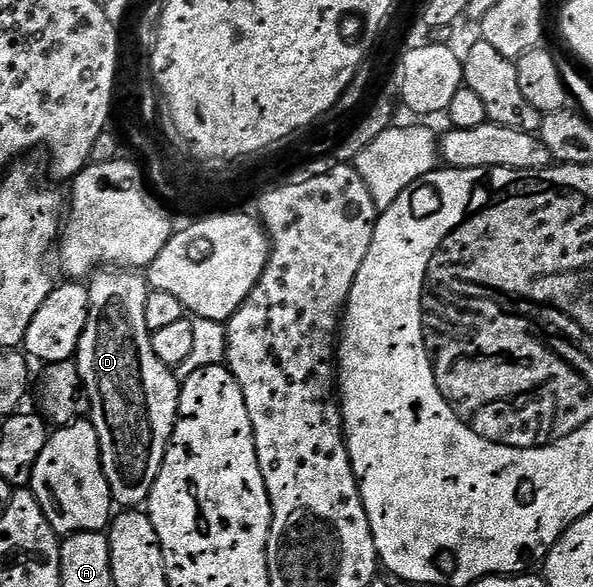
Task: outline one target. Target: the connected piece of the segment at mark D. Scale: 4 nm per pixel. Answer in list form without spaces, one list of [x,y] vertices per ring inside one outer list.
[[[101,270],[88,281],[87,287],[89,289],[89,317],[75,353],[75,363],[86,393],[89,395],[88,411],[91,413],[91,423],[95,426],[95,434],[99,434],[103,474],[107,474],[107,486],[111,486],[114,505],[125,510],[133,510],[148,501],[151,490],[155,486],[155,478],[159,478],[159,470],[163,466],[165,451],[169,445],[169,440],[173,436],[173,427],[177,424],[177,407],[181,397],[181,384],[175,375],[174,369],[167,367],[163,362],[159,362],[159,358],[155,358],[155,350],[151,350],[151,333],[145,317],[145,307],[147,306],[147,298],[151,289],[146,277],[133,270]]]

